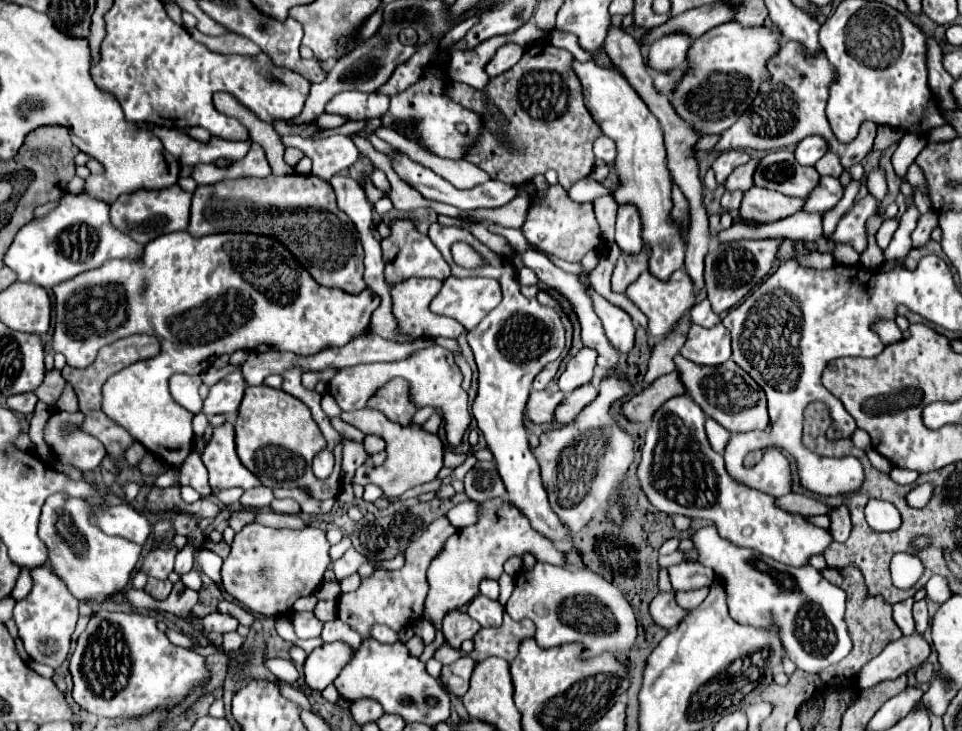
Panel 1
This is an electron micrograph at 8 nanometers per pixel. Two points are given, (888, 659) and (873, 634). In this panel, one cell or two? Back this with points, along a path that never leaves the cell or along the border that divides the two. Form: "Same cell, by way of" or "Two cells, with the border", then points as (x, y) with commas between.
Two cells, with the border (852, 685), (853, 680), (855, 680), (857, 674), (868, 661), (878, 656), (886, 648), (886, 645), (889, 645), (892, 641), (897, 641), (903, 636)

